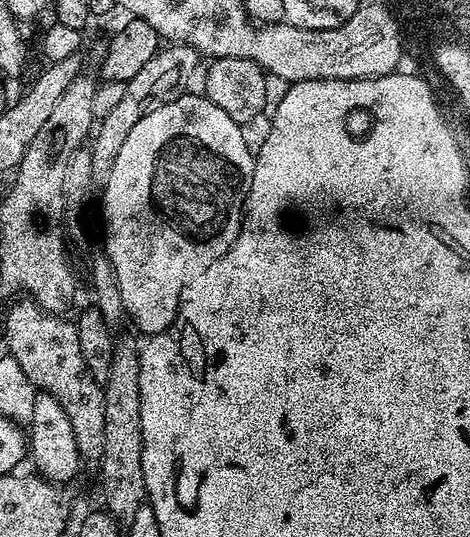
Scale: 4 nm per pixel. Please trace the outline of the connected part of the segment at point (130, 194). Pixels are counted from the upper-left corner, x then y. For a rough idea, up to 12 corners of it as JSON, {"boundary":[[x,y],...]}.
{"boundary":[[209,97],[134,123],[103,248],[144,335],[226,255],[253,146]]}

